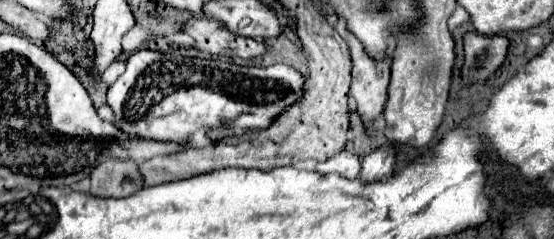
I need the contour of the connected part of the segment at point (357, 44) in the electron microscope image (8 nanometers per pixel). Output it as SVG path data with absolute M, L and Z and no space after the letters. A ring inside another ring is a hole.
M340 18L336 24L340 36L346 40L352 58L352 86L350 94L356 98L358 112L368 130L374 128L374 118L382 112L386 102L386 88L390 82L390 60L374 60L364 52L362 42L346 28Z

